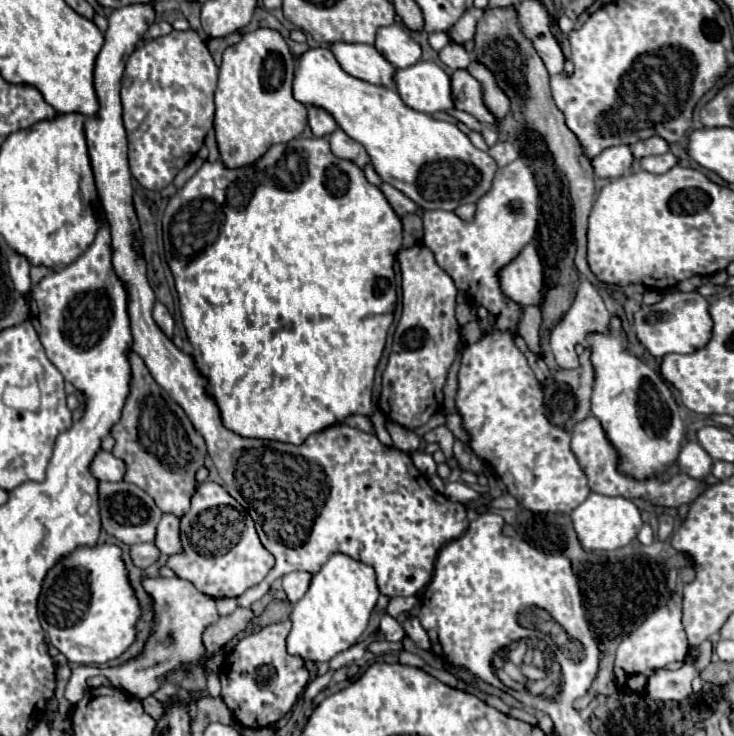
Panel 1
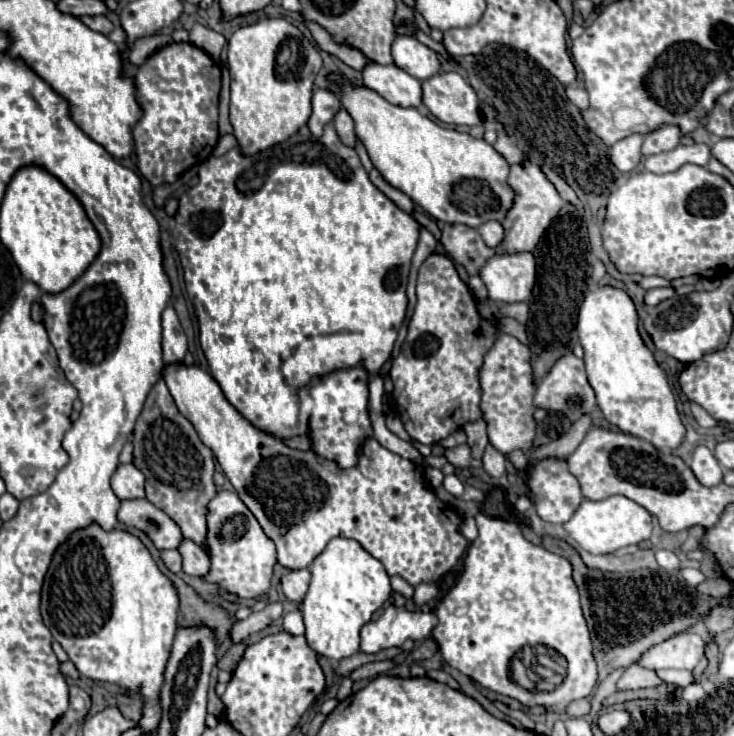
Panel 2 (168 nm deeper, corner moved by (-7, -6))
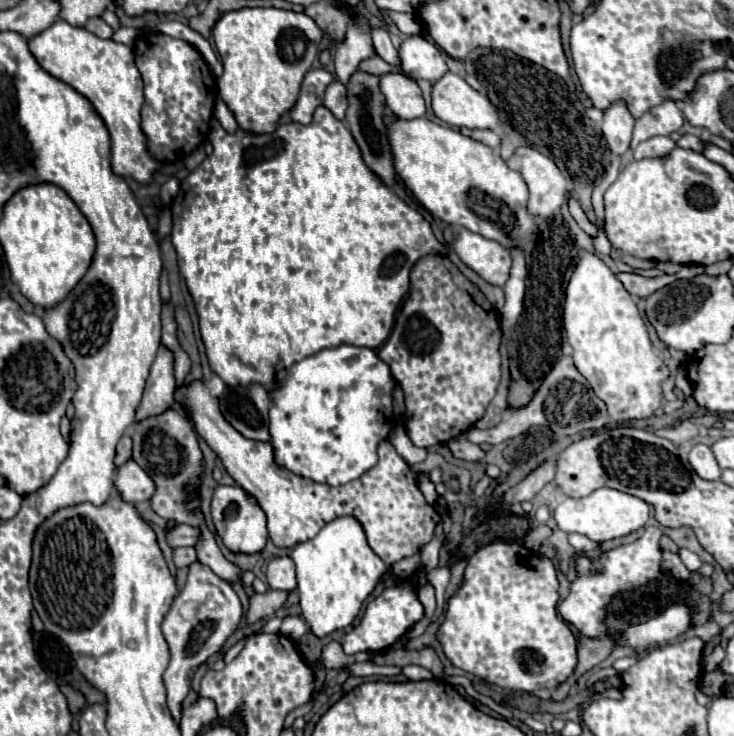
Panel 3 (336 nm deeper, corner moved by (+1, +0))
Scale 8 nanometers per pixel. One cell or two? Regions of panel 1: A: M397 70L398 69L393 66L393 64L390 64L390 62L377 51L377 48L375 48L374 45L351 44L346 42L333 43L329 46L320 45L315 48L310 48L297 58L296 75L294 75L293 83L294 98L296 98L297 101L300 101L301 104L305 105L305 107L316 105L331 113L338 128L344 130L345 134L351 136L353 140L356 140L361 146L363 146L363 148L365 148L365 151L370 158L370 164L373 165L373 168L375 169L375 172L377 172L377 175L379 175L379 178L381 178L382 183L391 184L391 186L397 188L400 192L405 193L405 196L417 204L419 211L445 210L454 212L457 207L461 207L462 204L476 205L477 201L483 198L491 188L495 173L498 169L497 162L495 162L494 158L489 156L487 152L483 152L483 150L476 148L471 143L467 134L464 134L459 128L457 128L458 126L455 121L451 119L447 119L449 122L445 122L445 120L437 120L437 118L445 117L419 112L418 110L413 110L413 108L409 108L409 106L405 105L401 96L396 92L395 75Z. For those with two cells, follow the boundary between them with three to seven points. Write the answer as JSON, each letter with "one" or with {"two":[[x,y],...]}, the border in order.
{"A":{"two":[[329,46],[338,63],[352,75],[377,85],[395,89]]}}

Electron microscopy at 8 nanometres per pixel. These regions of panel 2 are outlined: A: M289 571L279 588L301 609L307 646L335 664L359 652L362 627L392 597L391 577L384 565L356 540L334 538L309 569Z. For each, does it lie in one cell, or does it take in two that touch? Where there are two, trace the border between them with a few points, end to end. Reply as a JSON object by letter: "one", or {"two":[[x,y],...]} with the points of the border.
{"A":{"two":[[309,568],[311,580],[300,606]]}}

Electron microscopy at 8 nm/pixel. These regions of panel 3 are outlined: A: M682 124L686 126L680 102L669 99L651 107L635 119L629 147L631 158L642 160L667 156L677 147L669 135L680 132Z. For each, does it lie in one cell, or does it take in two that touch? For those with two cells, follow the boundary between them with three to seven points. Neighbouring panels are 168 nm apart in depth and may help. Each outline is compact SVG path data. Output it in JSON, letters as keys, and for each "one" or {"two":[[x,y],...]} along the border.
{"A":{"two":[[668,136],[658,134],[648,137],[632,152]]}}

